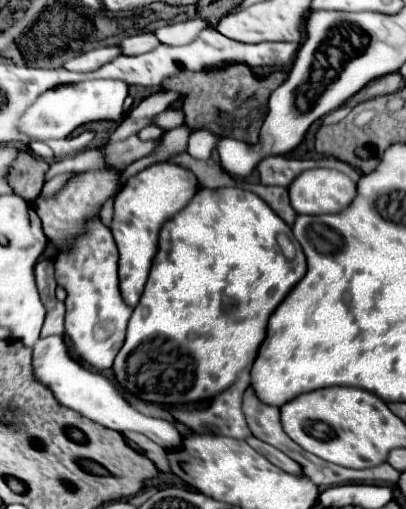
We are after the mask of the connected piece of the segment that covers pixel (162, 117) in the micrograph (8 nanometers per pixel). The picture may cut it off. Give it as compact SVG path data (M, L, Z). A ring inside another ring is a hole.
M169 108L155 118L155 125L164 131L179 127L184 123L185 115L182 109Z

